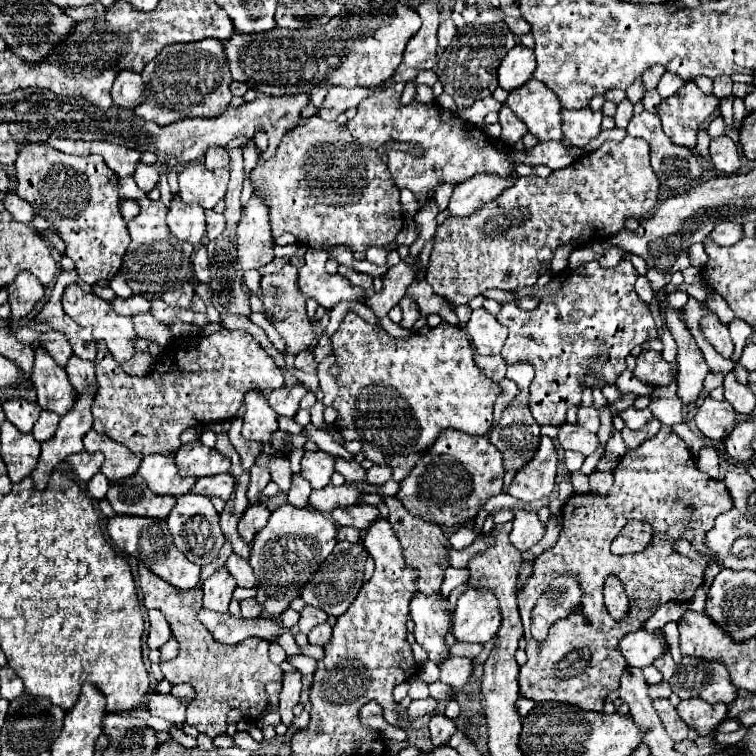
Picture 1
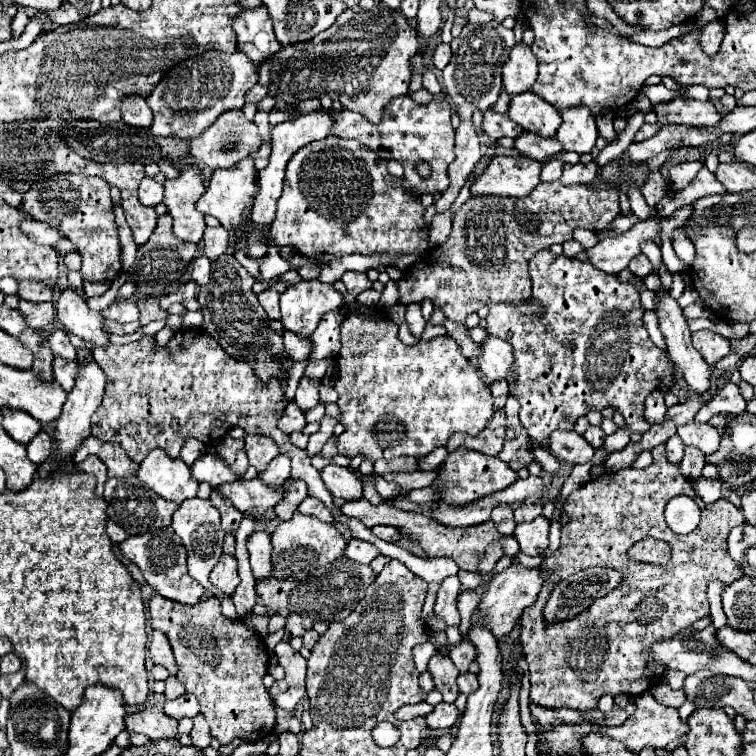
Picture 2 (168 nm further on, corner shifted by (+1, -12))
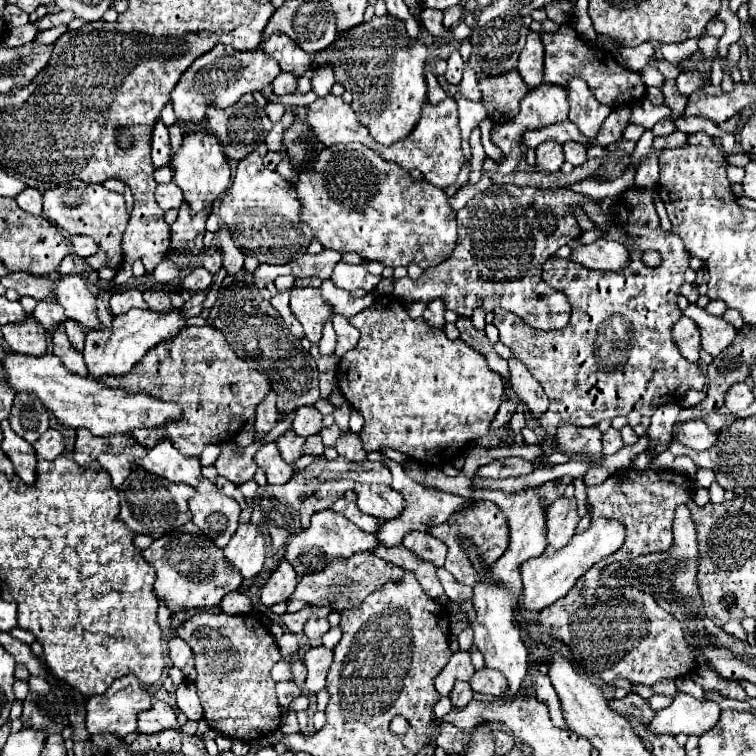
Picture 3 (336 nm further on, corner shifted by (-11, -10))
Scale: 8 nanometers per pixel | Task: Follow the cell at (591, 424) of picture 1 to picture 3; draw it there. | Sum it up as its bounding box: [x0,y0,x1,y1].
[602,428,622,454]

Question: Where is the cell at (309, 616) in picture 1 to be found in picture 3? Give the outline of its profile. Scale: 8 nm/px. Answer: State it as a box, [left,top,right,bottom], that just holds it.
[282,606,330,634]

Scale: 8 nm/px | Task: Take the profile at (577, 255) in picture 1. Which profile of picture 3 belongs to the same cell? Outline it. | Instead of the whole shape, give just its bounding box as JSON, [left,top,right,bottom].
[682,304,738,356]

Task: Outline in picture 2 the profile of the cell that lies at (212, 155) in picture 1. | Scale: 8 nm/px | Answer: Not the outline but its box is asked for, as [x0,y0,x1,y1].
[190,110,262,168]

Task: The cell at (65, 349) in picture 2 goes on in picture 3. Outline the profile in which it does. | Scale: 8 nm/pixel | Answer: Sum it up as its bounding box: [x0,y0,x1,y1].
[64,320,84,352]

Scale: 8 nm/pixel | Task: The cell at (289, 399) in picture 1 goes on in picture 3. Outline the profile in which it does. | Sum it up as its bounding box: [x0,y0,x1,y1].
[292,406,324,438]

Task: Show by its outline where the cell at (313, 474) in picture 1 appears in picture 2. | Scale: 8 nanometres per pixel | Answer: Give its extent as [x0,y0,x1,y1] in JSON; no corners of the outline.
[320,464,362,500]

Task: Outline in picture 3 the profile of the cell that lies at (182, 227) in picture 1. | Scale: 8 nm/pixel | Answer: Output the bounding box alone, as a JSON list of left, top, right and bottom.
[172,128,232,216]

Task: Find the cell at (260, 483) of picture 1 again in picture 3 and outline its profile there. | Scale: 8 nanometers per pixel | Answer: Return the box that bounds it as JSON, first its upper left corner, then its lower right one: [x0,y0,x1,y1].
[276,430,304,466]

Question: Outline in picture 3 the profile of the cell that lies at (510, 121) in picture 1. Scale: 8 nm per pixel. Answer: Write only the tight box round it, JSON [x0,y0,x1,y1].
[562,142,586,166]

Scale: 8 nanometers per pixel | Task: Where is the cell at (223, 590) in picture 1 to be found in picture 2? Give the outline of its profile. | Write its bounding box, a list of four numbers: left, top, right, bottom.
[210,554,240,594]

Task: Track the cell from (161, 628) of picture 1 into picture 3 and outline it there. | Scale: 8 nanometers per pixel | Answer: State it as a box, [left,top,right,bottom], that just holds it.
[168,636,196,680]

